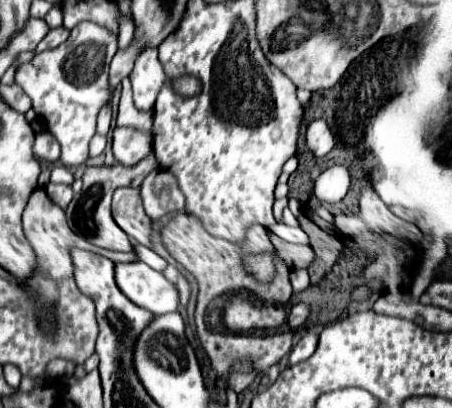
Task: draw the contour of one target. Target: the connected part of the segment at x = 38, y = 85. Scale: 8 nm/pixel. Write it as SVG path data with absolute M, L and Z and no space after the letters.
M80 23L70 31L70 37L60 47L36 53L28 63L18 65L16 83L32 99L32 109L46 121L48 131L56 137L62 147L60 161L64 165L84 165L88 159L88 143L96 133L96 117L100 107L112 97L108 91L108 65L116 55L116 35L110 35L106 29L96 23Z

